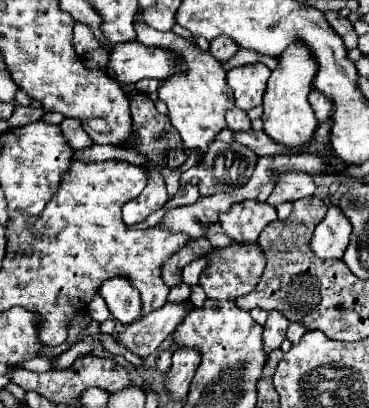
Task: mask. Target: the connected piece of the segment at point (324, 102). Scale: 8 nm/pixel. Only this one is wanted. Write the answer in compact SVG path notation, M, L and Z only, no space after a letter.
M313 89L313 91L309 93L309 103L311 103L311 107L313 107L313 111L315 111L315 115L317 115L319 121L327 119L327 117L333 113L333 109L335 109L333 101L331 101L325 93L321 93L321 91L317 91L317 89Z

